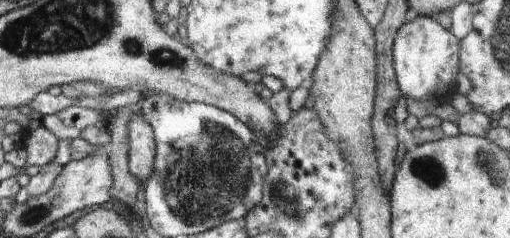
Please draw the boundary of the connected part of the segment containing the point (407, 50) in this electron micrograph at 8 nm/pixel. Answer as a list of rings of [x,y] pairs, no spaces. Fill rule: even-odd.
[[[417,16],[403,23],[395,34],[392,56],[397,83],[406,99],[434,101],[441,93],[441,102],[449,103],[460,71],[460,39],[450,30],[445,30],[435,18]]]

